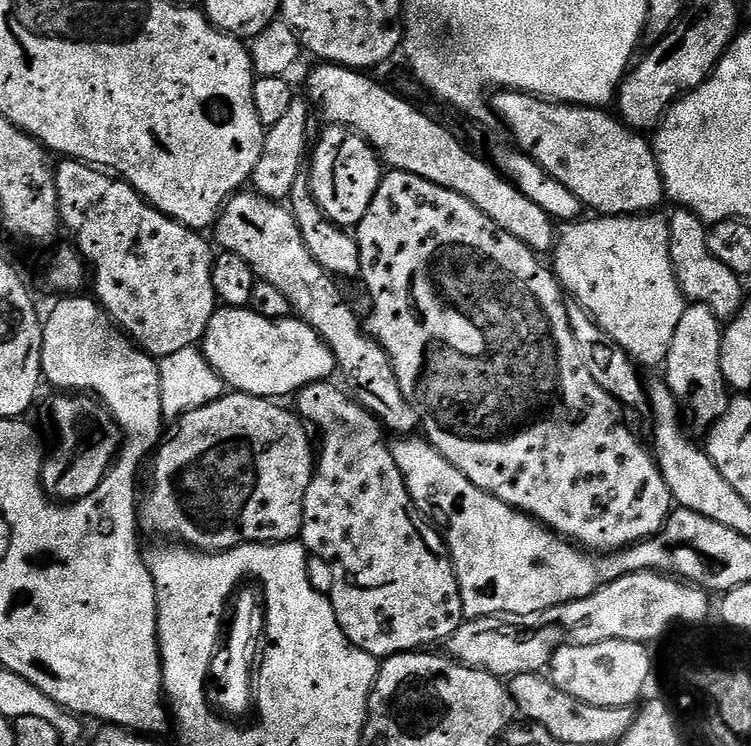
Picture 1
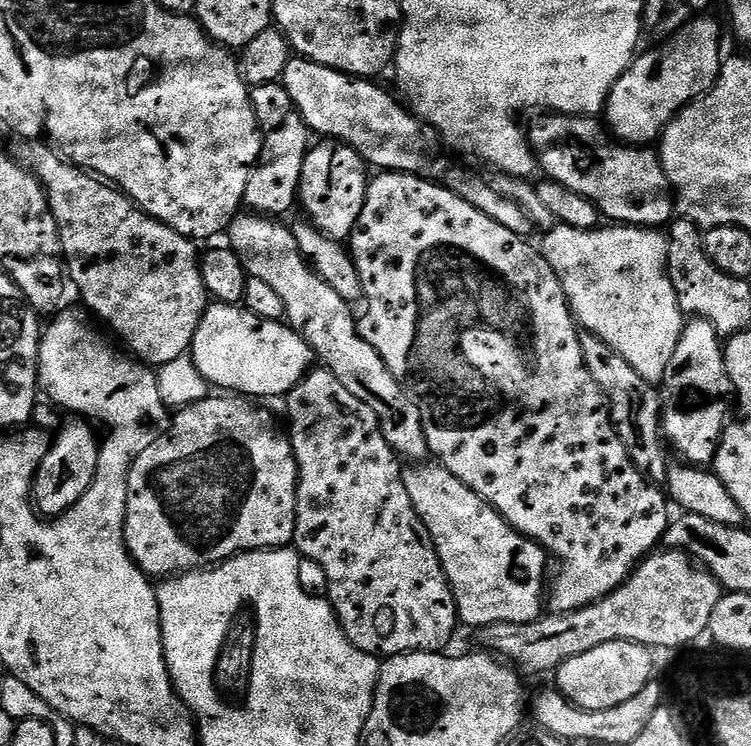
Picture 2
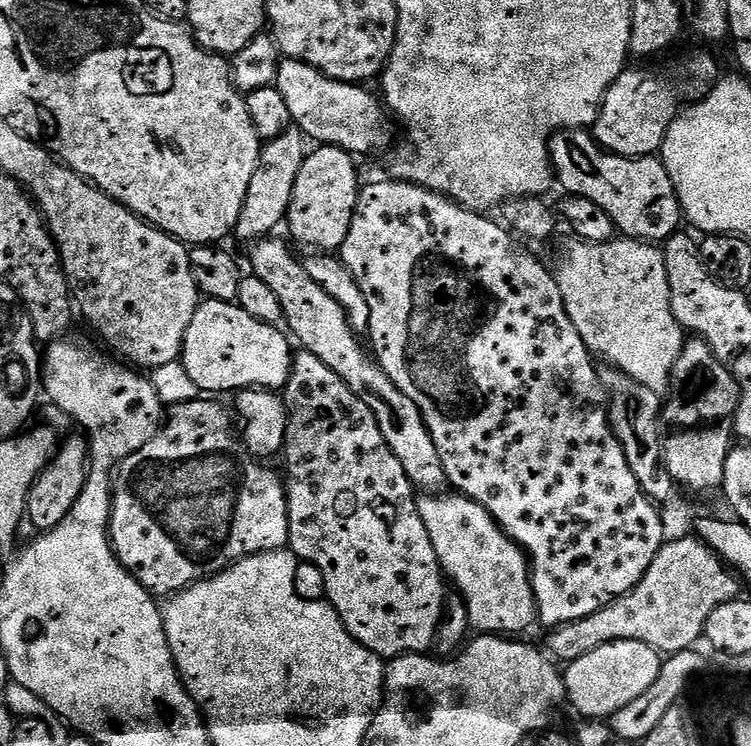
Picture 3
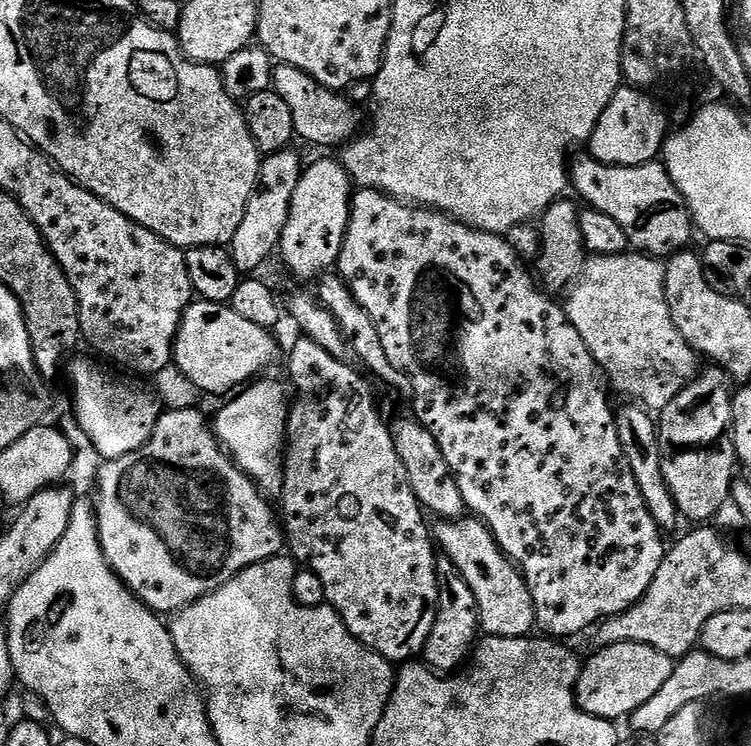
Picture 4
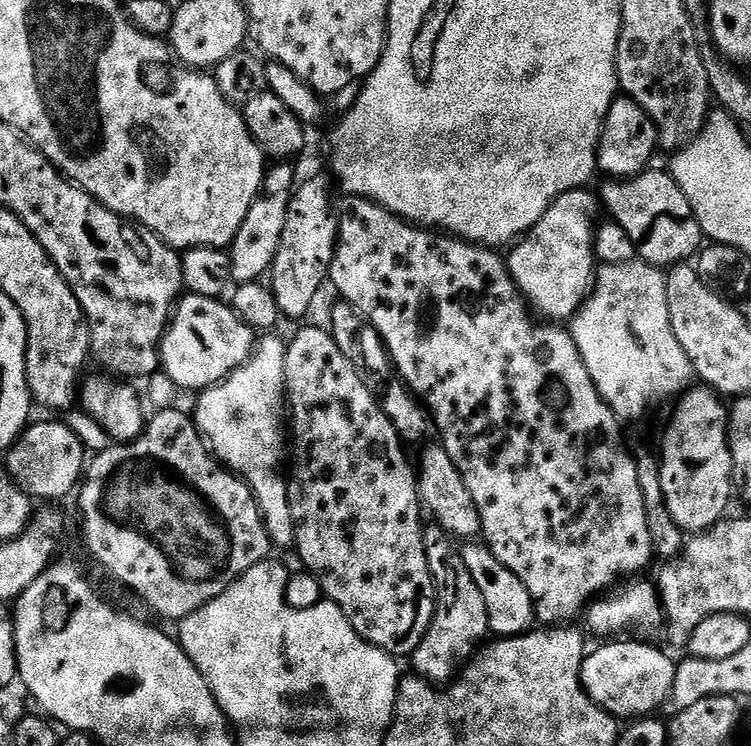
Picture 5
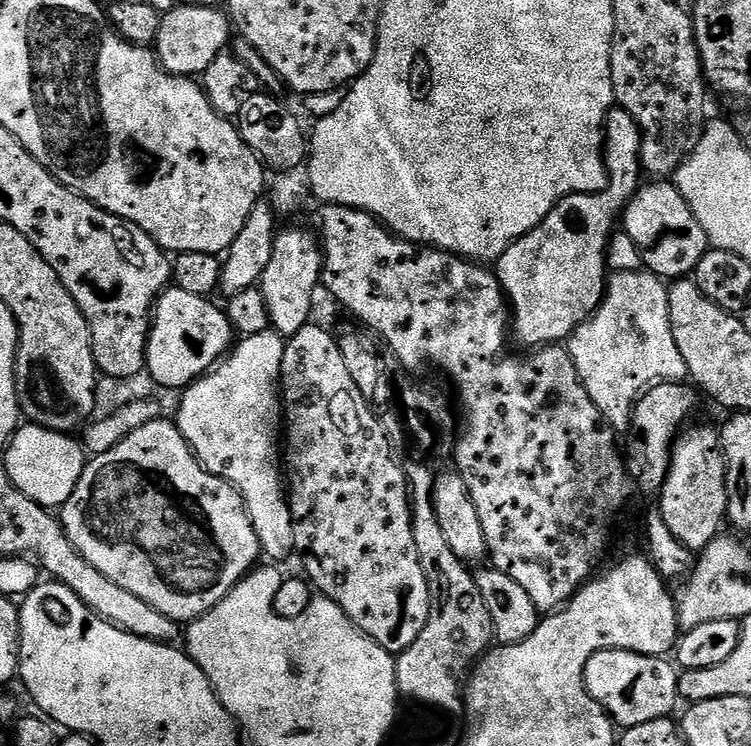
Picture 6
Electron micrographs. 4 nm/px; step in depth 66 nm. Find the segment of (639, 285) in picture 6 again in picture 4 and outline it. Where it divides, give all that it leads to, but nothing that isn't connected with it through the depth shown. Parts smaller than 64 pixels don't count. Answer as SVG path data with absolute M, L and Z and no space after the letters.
M635 250L617 256L589 255L584 261L582 279L568 294L566 311L570 322L574 330L582 334L582 342L586 342L597 369L605 377L608 375L612 379L613 386L650 410L662 410L667 404L674 402L691 375L690 368L696 356L686 338L678 334L674 318L670 318L670 306L666 302L664 289L664 264L655 256Z

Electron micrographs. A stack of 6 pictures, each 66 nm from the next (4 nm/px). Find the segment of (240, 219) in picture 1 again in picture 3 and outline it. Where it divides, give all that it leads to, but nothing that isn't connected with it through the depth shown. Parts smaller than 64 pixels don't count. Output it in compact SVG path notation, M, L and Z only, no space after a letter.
M265 238L255 245L252 252L251 275L262 278L274 294L278 294L278 302L282 302L284 320L288 324L287 331L294 337L295 343L303 351L322 358L370 410L374 410L374 418L378 418L378 424L382 426L382 438L394 450L394 458L402 462L402 470L410 478L410 482L417 489L425 488L425 493L436 494L440 487L448 484L448 475L442 466L442 458L438 454L438 446L434 446L434 438L414 402L394 386L394 382L387 376L375 359L370 355L369 349L359 344L358 334L352 329L351 322L342 306L334 300L318 284L310 278L310 274L304 269L301 257L296 257L288 249L289 241L276 240L277 238Z

